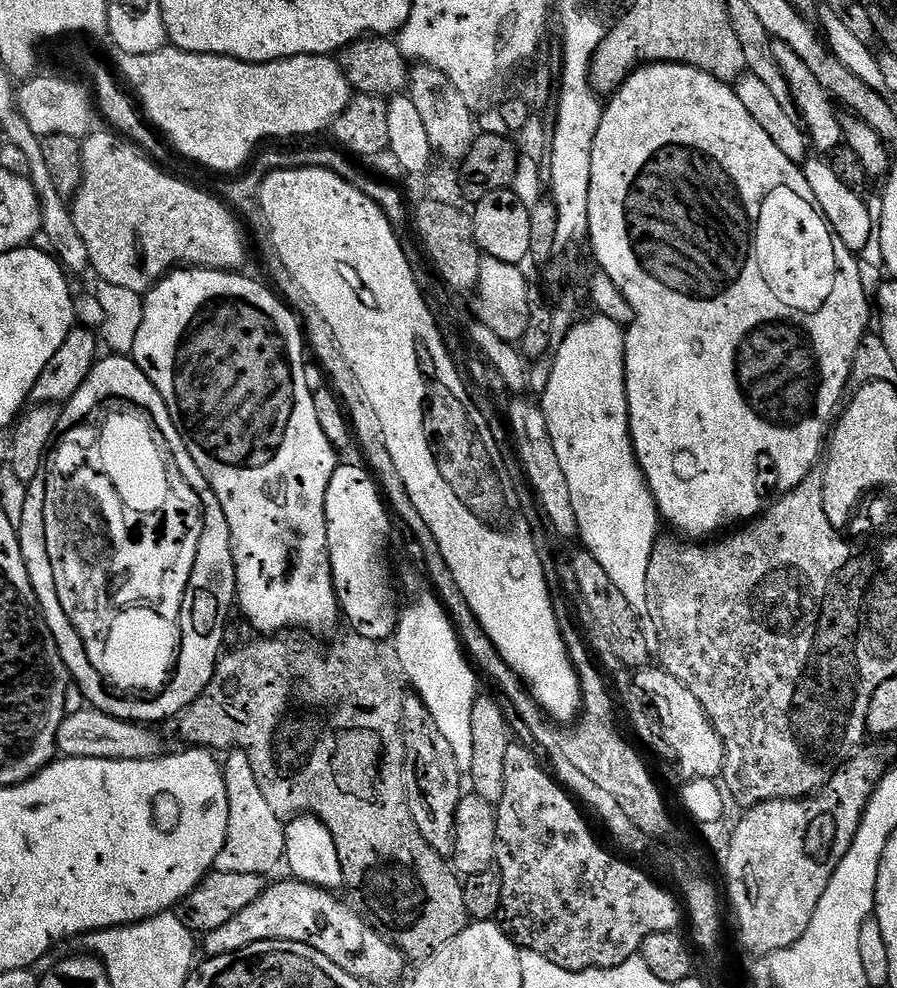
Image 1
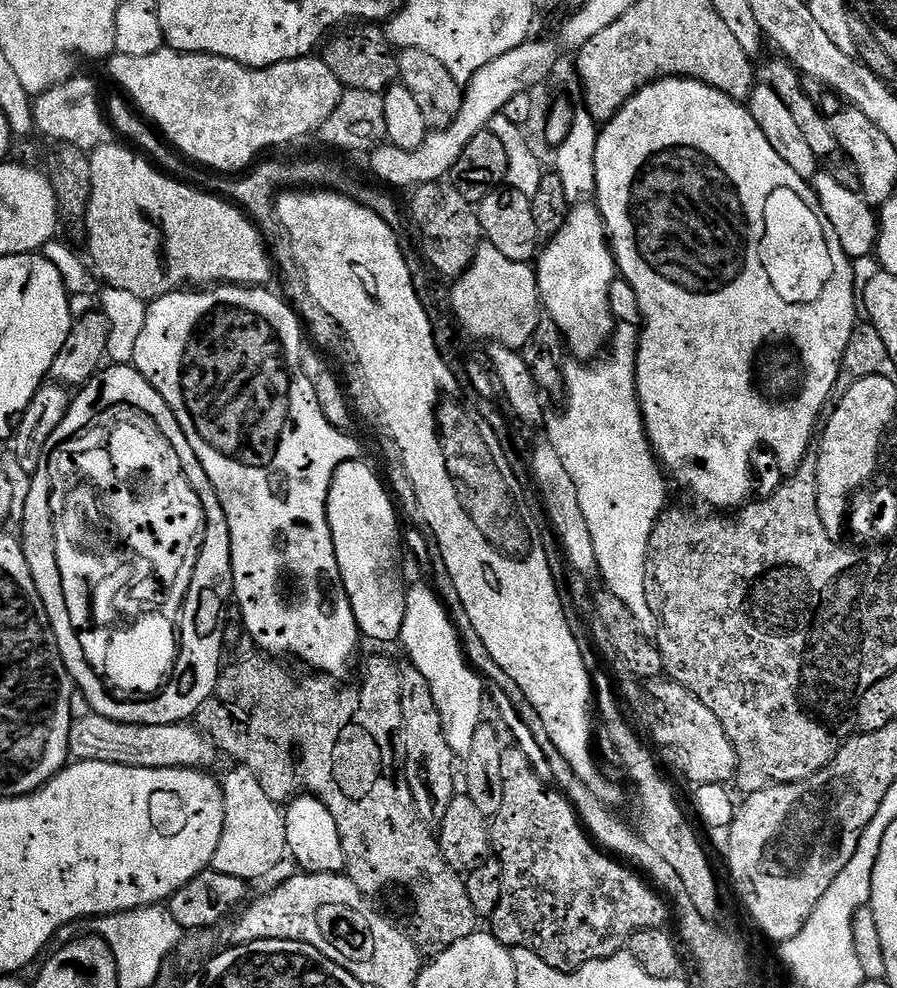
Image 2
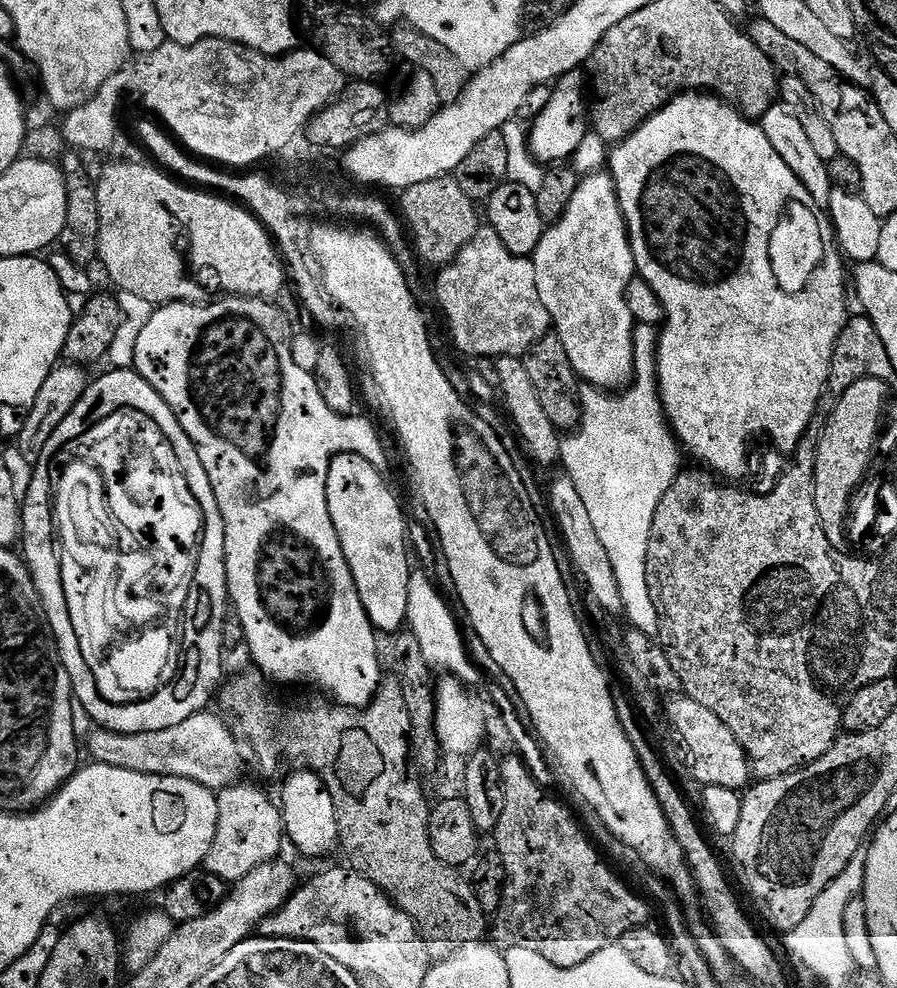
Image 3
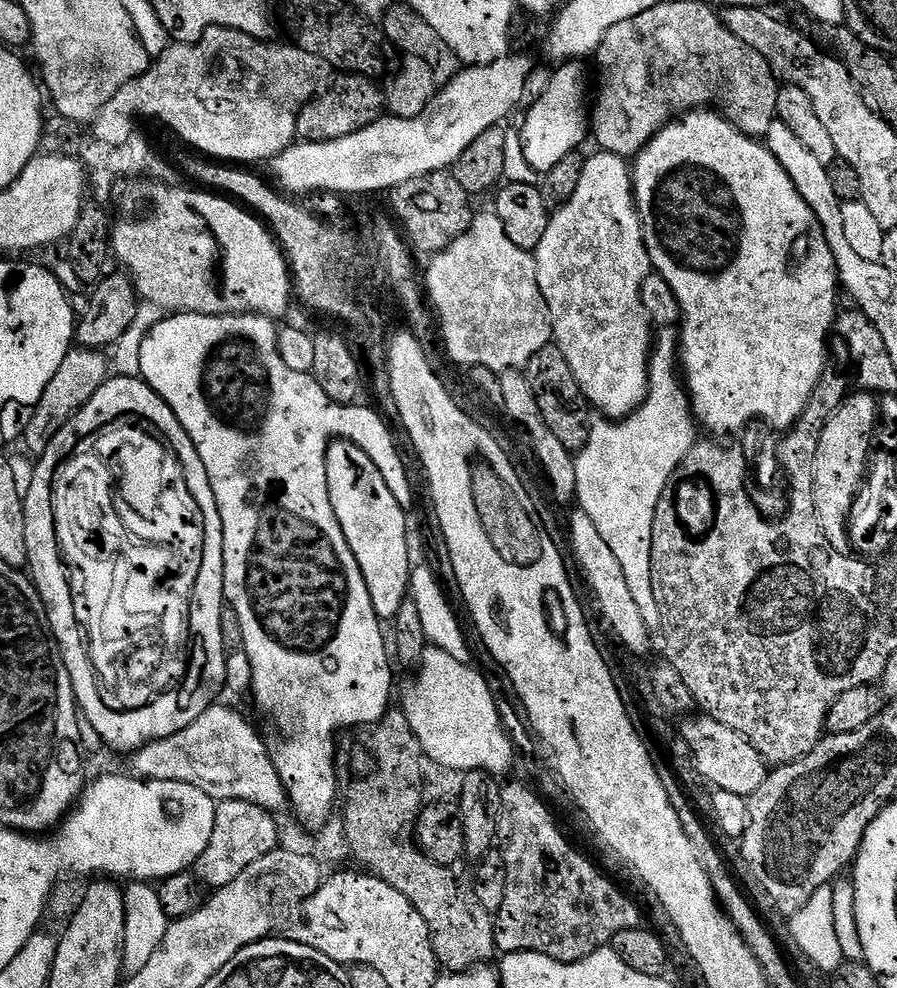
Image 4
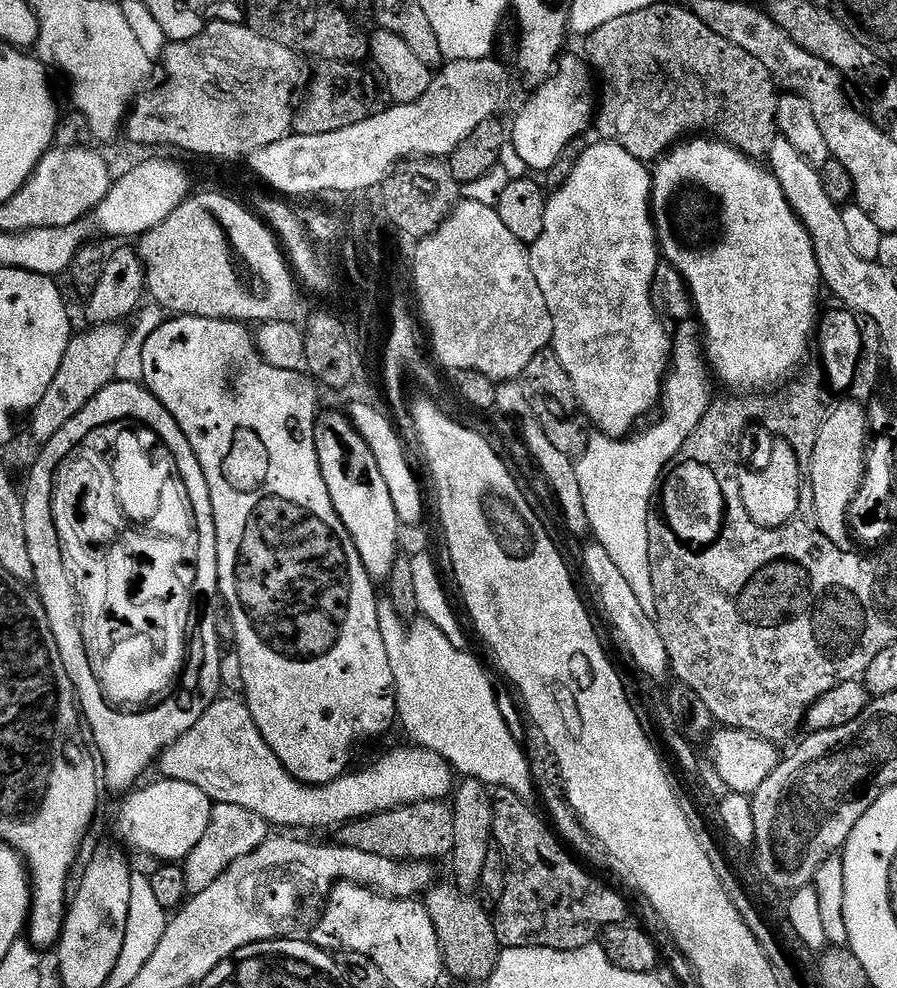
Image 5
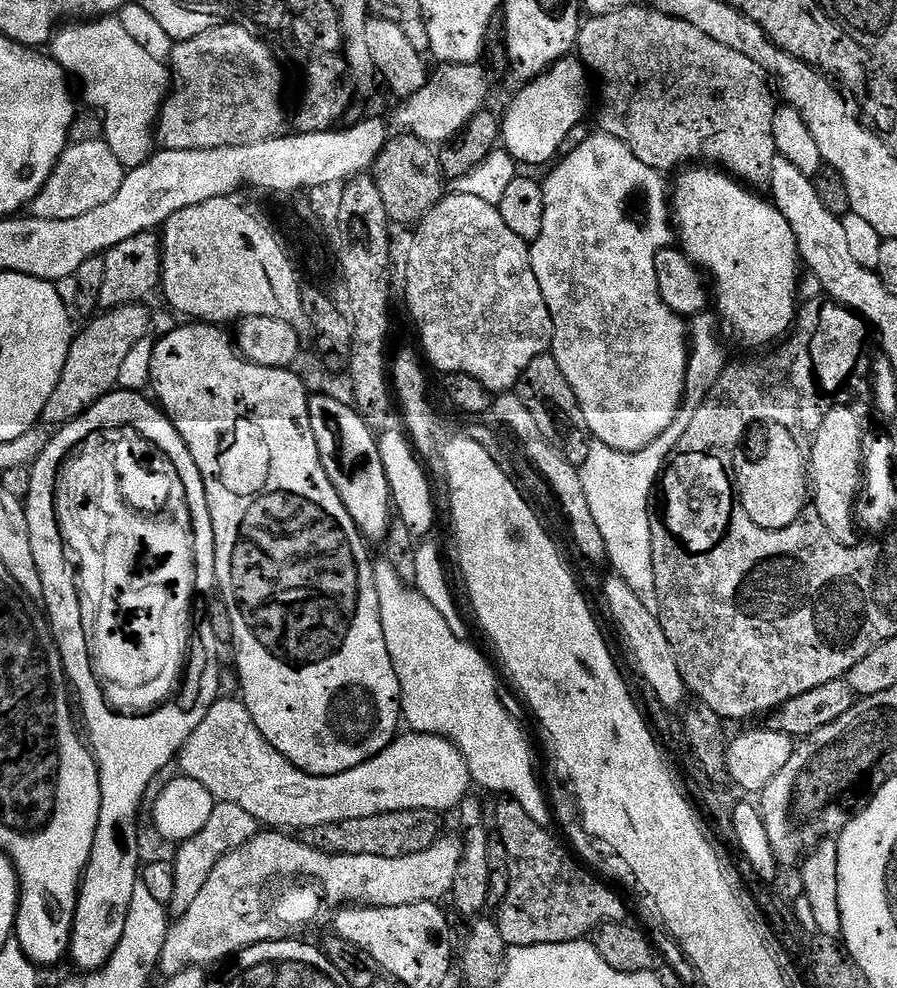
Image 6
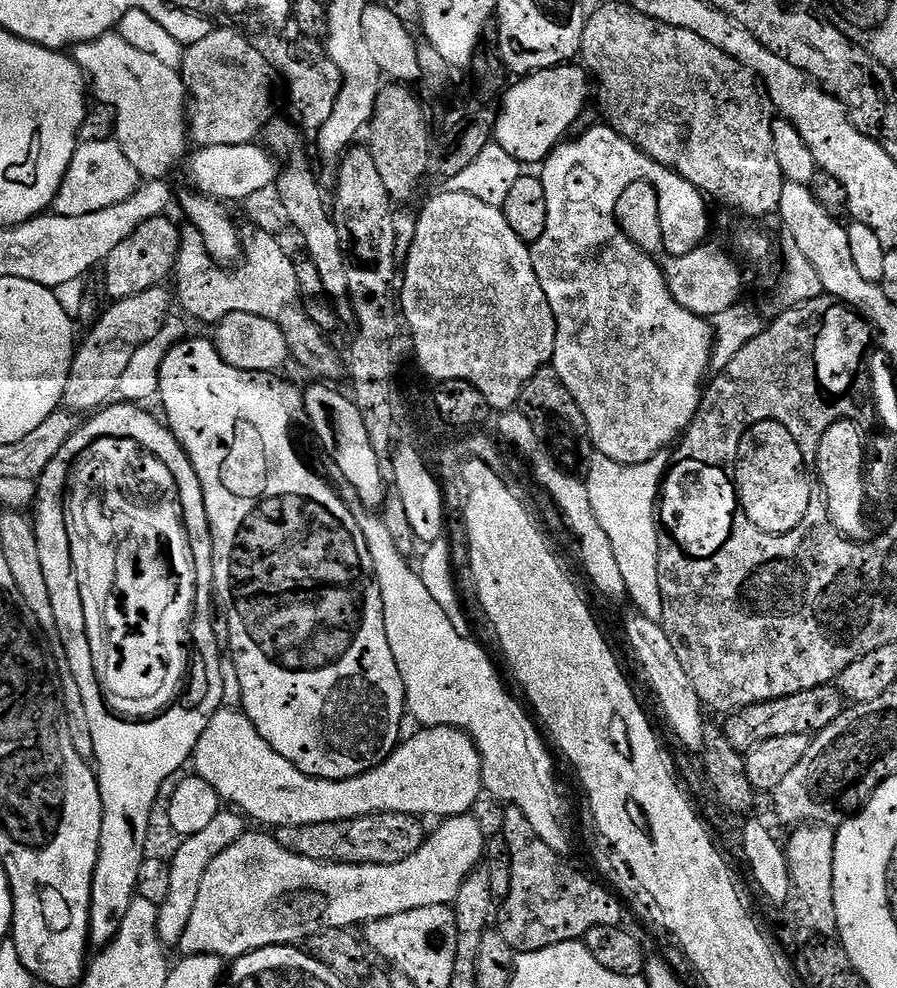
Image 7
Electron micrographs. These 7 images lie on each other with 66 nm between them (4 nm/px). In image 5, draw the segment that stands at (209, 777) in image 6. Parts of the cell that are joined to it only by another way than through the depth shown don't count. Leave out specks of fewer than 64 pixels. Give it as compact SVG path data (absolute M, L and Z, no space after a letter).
M217 698L206 711L202 714L202 718L198 718L195 726L182 738L175 741L161 752L158 757L159 775L165 780L177 780L178 782L190 782L190 786L198 786L198 790L202 790L202 794L206 794L217 804L229 804L230 806L242 806L242 810L250 810L254 814L258 814L268 823L269 826L278 827L280 830L288 830L284 828L332 828L350 824L354 820L364 820L367 816L379 816L382 812L393 812L395 808L407 808L409 804L421 804L424 800L444 800L451 797L454 792L454 780L452 784L452 776L454 777L454 769L451 764L448 764L438 754L428 752L419 746L407 746L408 748L396 748L393 752L388 752L373 768L364 768L361 772L355 770L349 771L343 776L339 776L336 780L331 780L330 783L321 786L313 786L310 784L302 784L299 780L294 779L291 774L282 766L282 762L278 762L278 758L274 754L274 750L270 750L270 746L262 738L262 734L258 730L258 726L254 722L254 718L250 714L247 703L243 699L224 700Z

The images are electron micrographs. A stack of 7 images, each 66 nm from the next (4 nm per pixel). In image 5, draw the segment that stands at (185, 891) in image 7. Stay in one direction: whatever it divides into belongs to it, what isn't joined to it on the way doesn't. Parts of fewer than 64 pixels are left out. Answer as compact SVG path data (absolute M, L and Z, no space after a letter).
M213 803L210 826L206 826L202 842L198 842L198 846L194 846L194 850L190 850L190 854L182 862L189 893L197 896L202 894L202 890L210 890L210 886L214 886L214 882L222 878L230 865L258 850L269 838L270 826L258 814L242 810L242 806Z

